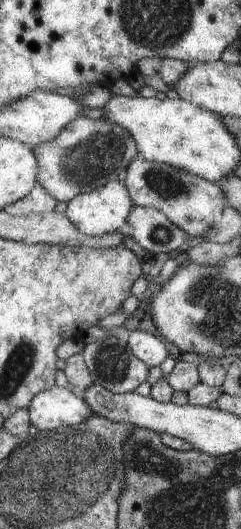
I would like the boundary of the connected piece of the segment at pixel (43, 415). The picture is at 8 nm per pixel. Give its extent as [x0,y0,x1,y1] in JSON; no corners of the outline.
[29,386,94,431]

